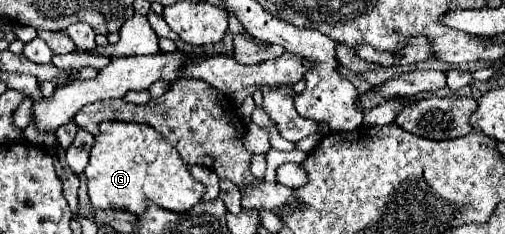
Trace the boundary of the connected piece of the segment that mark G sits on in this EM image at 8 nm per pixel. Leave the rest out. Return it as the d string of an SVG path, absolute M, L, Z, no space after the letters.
M102 121L94 145L90 149L90 163L84 171L88 179L88 195L92 207L100 209L124 209L128 213L142 213L146 199L174 213L190 211L204 193L186 169L178 151L166 143L166 139L152 127L140 123Z

